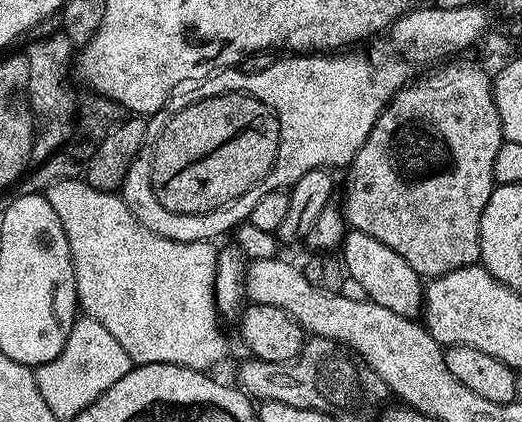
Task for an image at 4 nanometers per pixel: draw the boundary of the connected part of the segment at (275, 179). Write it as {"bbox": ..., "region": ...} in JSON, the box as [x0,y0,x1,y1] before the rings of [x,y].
{"bbox":[121,54,412,242],"region":[[[287,54],[284,60],[275,60],[272,64],[256,67],[253,72],[245,72],[242,67],[220,68],[206,80],[200,80],[194,86],[187,86],[178,94],[167,101],[166,111],[174,114],[180,108],[188,104],[197,103],[198,100],[205,99],[207,96],[225,95],[227,92],[242,92],[259,99],[271,108],[271,112],[276,116],[280,128],[279,149],[277,158],[265,174],[262,184],[255,184],[241,198],[229,202],[212,212],[205,214],[181,214],[173,210],[165,210],[161,206],[159,196],[154,193],[151,185],[151,165],[146,159],[140,158],[131,163],[131,169],[125,174],[121,195],[125,206],[133,210],[133,218],[141,222],[153,234],[161,234],[161,238],[169,238],[173,242],[205,242],[206,240],[218,241],[218,236],[234,233],[240,224],[250,221],[253,214],[253,206],[265,198],[265,194],[270,192],[281,192],[289,190],[309,170],[325,168],[328,170],[346,169],[351,160],[361,150],[365,138],[369,138],[369,130],[377,122],[377,118],[383,113],[383,107],[387,105],[394,96],[399,93],[399,89],[404,87],[412,79],[412,65],[406,59],[399,60],[370,60],[367,56],[347,56],[351,54]]]}

